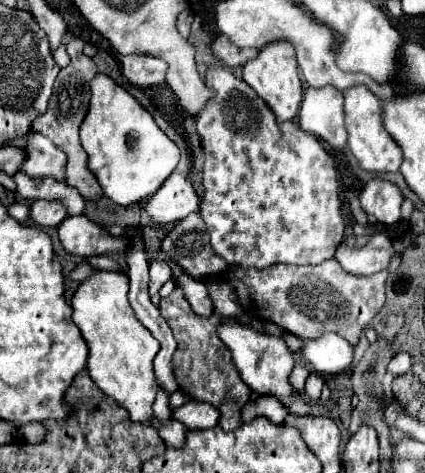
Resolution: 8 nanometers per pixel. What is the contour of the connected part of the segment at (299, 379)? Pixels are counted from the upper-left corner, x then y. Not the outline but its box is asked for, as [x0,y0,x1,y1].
[291,365,311,393]

